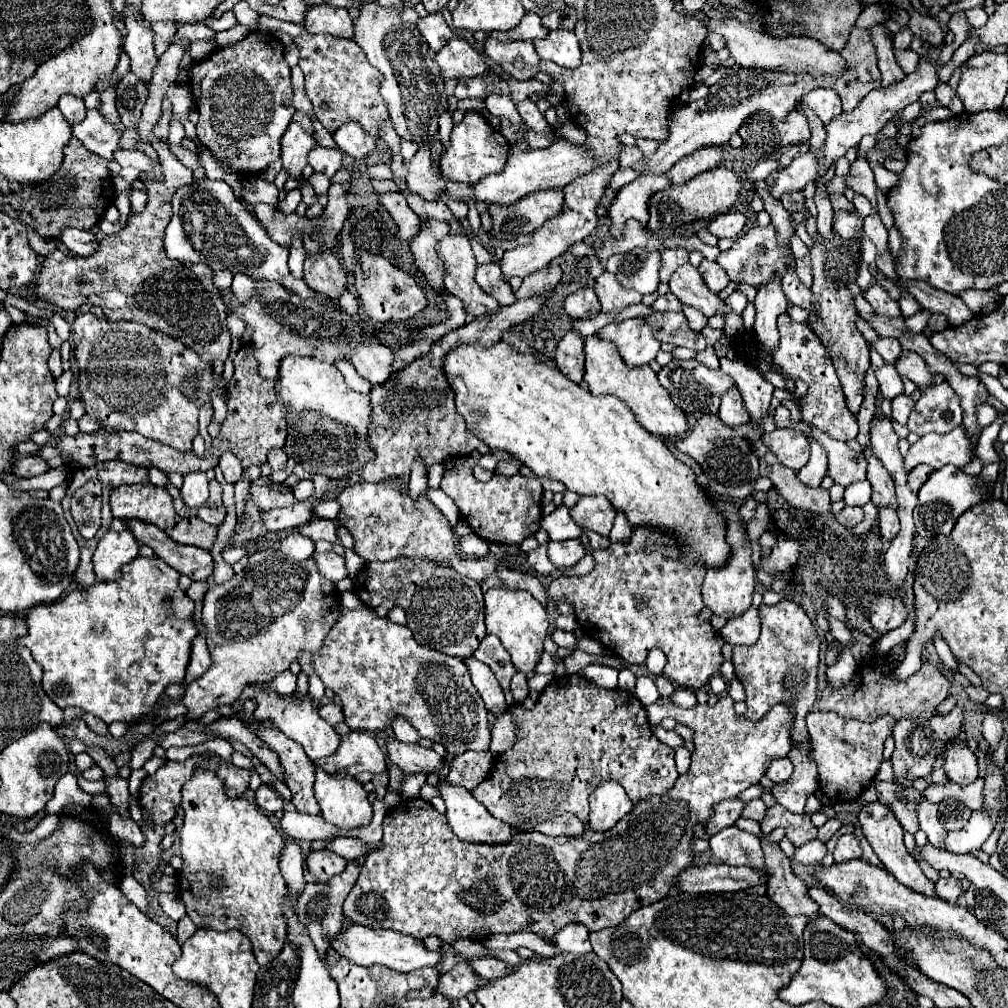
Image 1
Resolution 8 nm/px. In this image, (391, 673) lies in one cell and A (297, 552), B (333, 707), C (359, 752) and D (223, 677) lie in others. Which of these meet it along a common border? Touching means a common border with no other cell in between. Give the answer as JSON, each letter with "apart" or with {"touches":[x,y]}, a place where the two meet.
{"A":"apart","B":{"touches":[342,712]},"C":{"touches":[360,730]},"D":{"touches":[324,637]}}

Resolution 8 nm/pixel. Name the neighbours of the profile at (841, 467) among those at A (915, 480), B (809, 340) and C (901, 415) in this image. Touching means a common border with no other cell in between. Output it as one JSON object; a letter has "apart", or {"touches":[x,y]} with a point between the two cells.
{"A":"apart","B":{"touches":[828,434]},"C":"apart"}

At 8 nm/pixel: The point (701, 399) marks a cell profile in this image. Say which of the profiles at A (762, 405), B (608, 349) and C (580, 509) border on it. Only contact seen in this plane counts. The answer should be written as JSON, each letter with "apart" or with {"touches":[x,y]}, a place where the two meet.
{"A":{"touches":[730,376]},"B":{"touches":[668,393]},"C":"apart"}

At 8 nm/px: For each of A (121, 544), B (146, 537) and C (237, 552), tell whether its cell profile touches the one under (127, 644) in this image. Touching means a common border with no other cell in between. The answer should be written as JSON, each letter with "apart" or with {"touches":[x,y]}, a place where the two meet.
{"A":{"touches":[121,573]},"B":{"touches":[168,564]},"C":"apart"}

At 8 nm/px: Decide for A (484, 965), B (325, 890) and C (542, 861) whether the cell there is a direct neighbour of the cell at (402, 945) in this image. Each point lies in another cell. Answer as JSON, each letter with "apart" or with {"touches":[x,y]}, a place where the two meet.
{"A":"apart","B":{"touches":[334,937]},"C":{"touches":[389,928]}}

